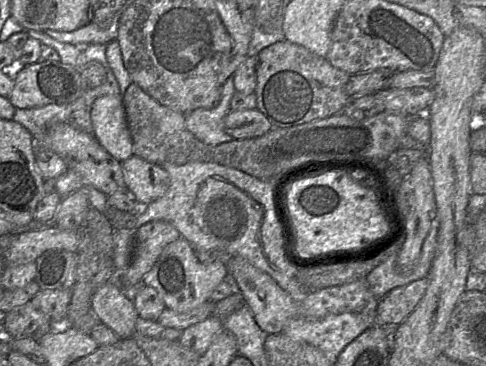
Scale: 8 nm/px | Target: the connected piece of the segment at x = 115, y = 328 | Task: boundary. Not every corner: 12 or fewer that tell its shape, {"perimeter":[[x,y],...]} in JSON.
{"perimeter":[[115,283],[93,291],[91,311],[121,340],[134,336],[134,303]]}

